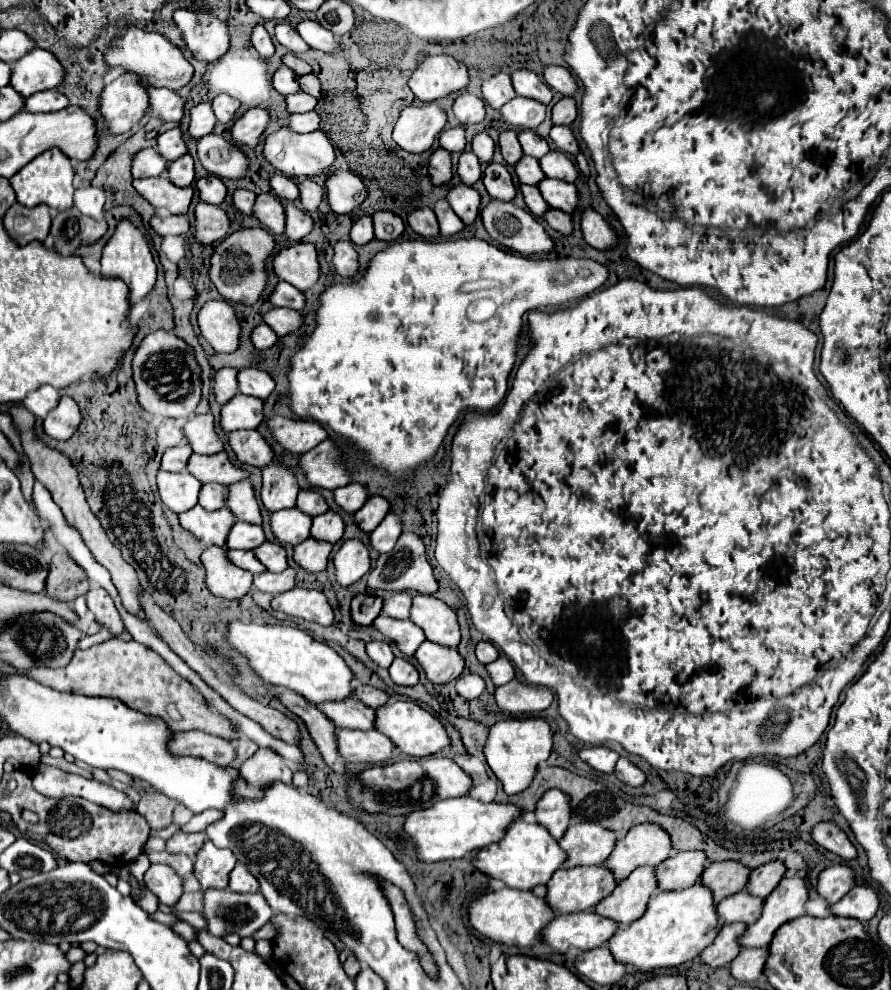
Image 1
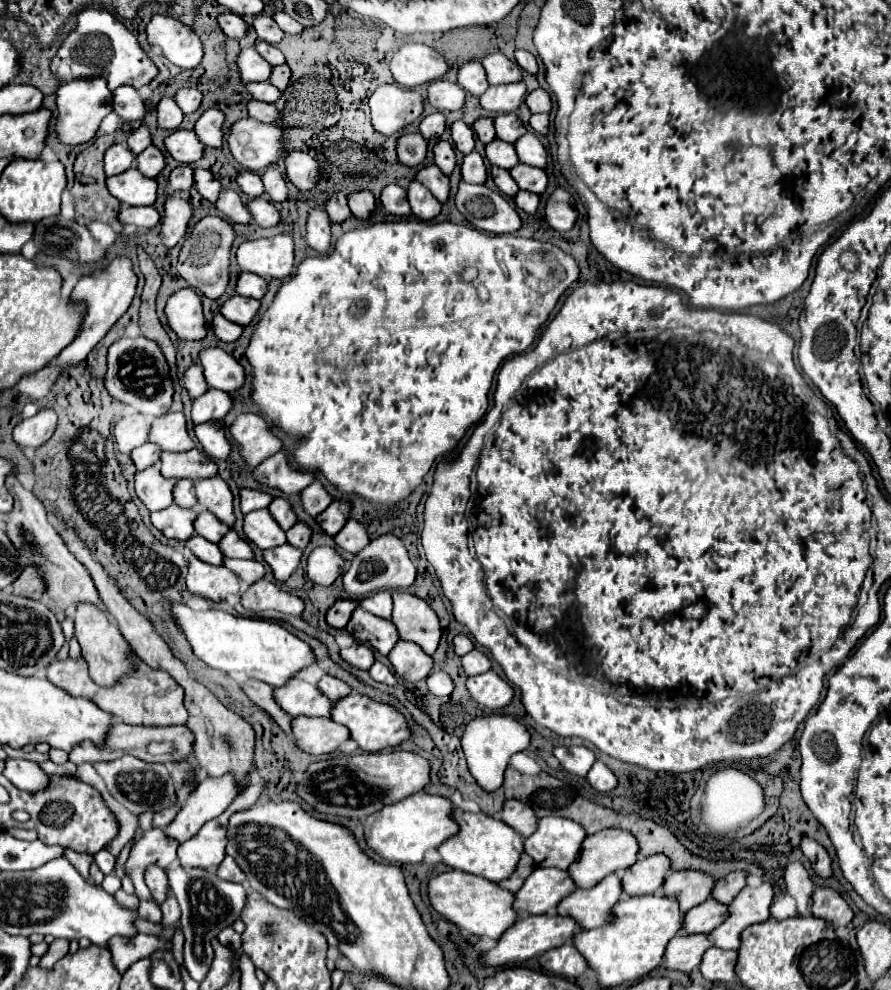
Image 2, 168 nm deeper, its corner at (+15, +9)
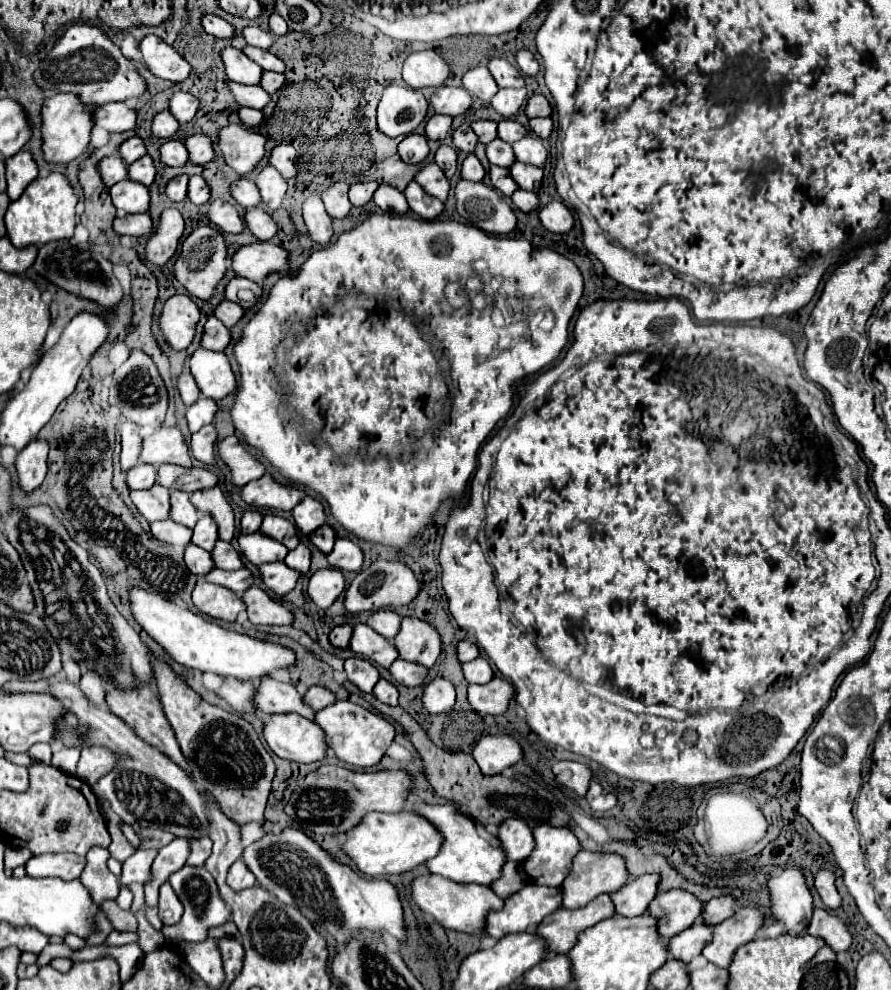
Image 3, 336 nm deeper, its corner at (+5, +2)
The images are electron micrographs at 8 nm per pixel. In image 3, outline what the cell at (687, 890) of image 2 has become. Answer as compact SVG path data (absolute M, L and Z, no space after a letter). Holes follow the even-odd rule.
M668 890L658 894L654 902L650 902L648 910L660 920L658 932L670 940L672 936L690 928L698 918L702 918L702 906L704 902L690 892Z

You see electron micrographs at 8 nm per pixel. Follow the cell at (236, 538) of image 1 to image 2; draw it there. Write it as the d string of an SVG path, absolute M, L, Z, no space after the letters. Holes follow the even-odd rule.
M198 511L196 519L194 519L194 533L212 541L212 543L218 543L220 541L220 535L224 535L224 531L228 531L230 527L224 527L224 523L220 523L212 513L208 511Z

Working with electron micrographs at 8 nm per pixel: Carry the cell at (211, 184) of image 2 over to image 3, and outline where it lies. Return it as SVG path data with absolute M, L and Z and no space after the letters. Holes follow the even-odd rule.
M190 176L190 184L188 184L188 198L194 204L206 204L210 200L210 186L202 176Z

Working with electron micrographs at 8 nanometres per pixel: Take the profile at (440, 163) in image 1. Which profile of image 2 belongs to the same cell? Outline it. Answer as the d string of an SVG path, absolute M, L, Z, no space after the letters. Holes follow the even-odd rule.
M412 133L412 135L400 135L396 141L396 153L398 153L398 161L408 165L408 167L416 167L424 161L428 151L426 139L420 133Z

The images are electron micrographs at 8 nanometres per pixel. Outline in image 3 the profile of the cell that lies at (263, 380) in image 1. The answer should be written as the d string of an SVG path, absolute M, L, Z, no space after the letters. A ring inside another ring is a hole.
M198 348L190 358L190 370L202 394L208 398L222 400L228 394L214 394L214 392L234 392L236 390L236 376L224 352Z

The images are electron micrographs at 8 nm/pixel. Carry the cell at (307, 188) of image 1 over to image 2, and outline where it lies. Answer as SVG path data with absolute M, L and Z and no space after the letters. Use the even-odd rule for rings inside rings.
M268 167L260 177L262 177L264 191L270 197L270 201L284 201L286 199L286 193L288 193L286 179L278 167Z

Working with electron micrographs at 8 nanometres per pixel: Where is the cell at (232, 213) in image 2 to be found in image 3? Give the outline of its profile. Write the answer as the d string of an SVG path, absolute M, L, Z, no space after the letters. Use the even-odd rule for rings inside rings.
M224 200L210 202L208 218L210 218L212 224L216 224L224 232L238 234L238 232L244 230L244 218L242 218L242 214L236 210L236 206L232 206L232 204L224 202Z

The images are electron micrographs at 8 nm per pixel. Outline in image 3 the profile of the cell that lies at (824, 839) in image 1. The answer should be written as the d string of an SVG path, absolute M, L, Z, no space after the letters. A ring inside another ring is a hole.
M824 868L818 870L816 880L814 880L814 886L816 886L820 898L824 900L824 904L826 904L830 910L840 908L842 896L840 896L838 890L836 890L836 884L834 884L834 872L832 872L832 870L824 870Z

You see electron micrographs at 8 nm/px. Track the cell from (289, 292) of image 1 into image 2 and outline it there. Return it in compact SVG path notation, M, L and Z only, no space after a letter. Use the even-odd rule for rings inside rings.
M240 273L236 281L236 293L242 297L252 297L252 299L262 299L266 293L266 281L260 275L254 273Z

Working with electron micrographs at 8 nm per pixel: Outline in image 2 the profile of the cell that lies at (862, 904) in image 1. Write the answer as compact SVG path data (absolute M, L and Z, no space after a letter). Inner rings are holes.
M818 887L814 891L814 895L812 895L812 915L818 917L818 919L824 919L834 929L846 927L854 917L848 903L840 897L840 893L836 893L830 887Z

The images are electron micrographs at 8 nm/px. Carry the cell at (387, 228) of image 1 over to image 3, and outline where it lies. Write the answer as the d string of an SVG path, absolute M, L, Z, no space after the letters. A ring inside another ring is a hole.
M360 182L350 186L350 202L352 206L364 206L372 200L378 184L376 182Z

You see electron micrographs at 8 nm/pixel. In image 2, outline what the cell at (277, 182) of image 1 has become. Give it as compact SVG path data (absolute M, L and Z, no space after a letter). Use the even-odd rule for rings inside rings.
M242 169L236 177L236 183L240 185L240 191L246 195L246 197L260 197L264 193L264 185L260 183L260 175L254 173L254 171L246 171Z

